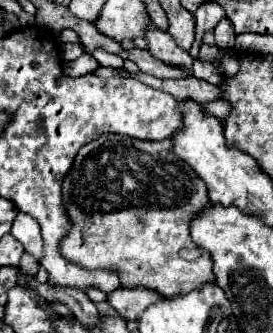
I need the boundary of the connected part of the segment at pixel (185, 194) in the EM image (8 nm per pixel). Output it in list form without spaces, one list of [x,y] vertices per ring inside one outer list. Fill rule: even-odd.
[[[107,134],[85,144],[77,152],[73,166],[61,184],[63,206],[71,222],[71,228],[59,242],[59,252],[65,260],[71,260],[87,270],[115,270],[121,286],[151,288],[165,298],[191,292],[193,288],[199,288],[199,284],[215,280],[211,272],[213,260],[207,250],[201,250],[195,260],[185,260],[183,256],[185,252],[197,248],[189,236],[191,216],[211,202],[201,178],[195,176],[183,160],[177,160],[169,148],[169,140],[151,142],[121,134]],[[141,220],[145,220],[145,226],[139,224]]]

